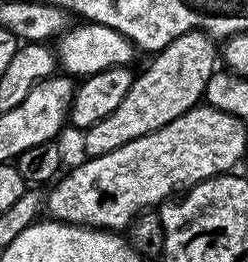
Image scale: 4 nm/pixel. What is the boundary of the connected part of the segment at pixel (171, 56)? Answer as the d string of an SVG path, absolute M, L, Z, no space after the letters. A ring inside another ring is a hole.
M202 30L185 32L185 36L177 36L166 48L158 51L147 67L136 73L133 88L125 95L125 100L105 116L105 120L97 120L88 130L82 131L83 154L88 158L105 156L105 152L113 152L113 148L121 148L121 144L129 144L129 140L137 140L141 136L149 136L149 132L157 132L157 128L165 128L177 116L189 112L204 101L206 85L209 78L217 71L217 42L210 34Z

